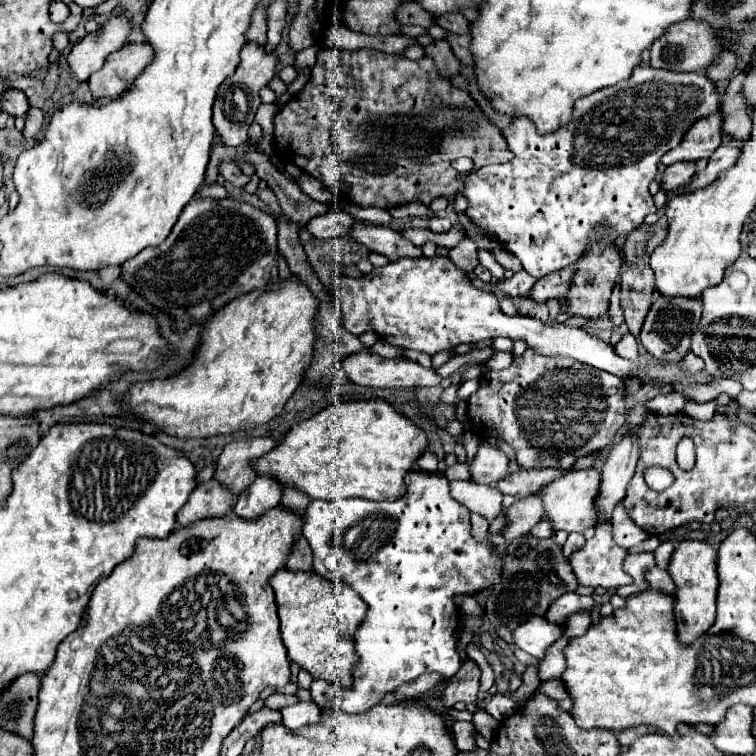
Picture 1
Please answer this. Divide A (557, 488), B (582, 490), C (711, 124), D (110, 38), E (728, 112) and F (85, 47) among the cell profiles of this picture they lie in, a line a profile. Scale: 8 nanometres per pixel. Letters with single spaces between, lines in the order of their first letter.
A B
C
D F
E

